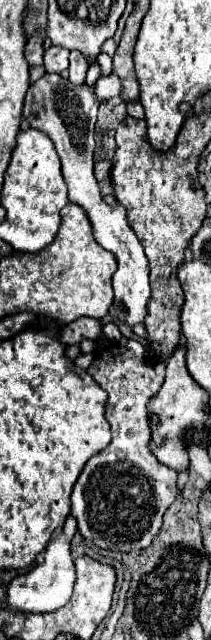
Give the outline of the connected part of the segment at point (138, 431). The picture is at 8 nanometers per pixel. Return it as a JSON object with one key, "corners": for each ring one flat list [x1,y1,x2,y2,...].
{"corners":[[137,339,125,345,105,345,95,349,95,359,87,373,107,391,105,419,111,425,111,443,93,455,71,493,71,515,77,519,77,531,85,541,107,551,141,551,157,537,163,515,177,495,177,473,155,463,147,447,151,435,147,423,147,401,163,383,163,375,155,373,155,365,147,359,145,347]]}

